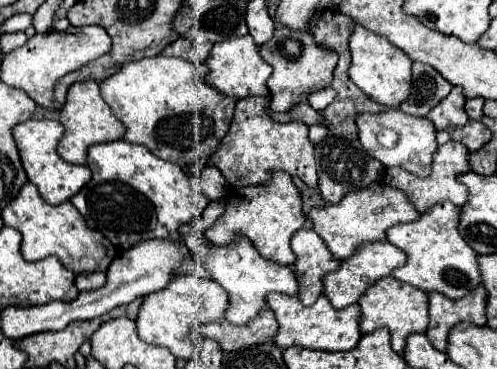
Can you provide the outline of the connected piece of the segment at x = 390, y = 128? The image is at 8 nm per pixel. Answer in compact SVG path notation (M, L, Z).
M388 109L376 115L370 113L358 115L356 125L362 147L384 167L402 167L420 179L430 177L438 143L436 143L436 127L428 119L418 119L398 109Z

